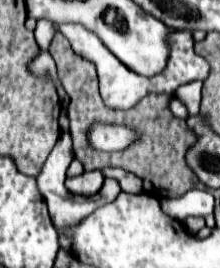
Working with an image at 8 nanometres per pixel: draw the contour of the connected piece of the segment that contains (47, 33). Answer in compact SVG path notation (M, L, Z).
M39 20L39 22L37 22L35 40L37 40L37 44L39 44L41 50L49 52L49 46L51 46L51 42L53 42L55 32L57 32L57 28L55 28L53 22L47 22L47 20Z

